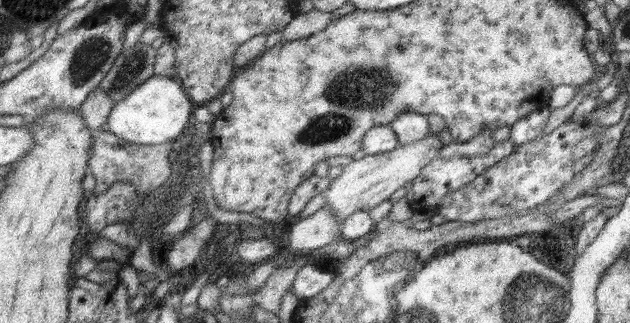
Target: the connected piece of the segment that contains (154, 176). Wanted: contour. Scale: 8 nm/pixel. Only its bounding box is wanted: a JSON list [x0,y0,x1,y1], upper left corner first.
[87,129,176,194]

